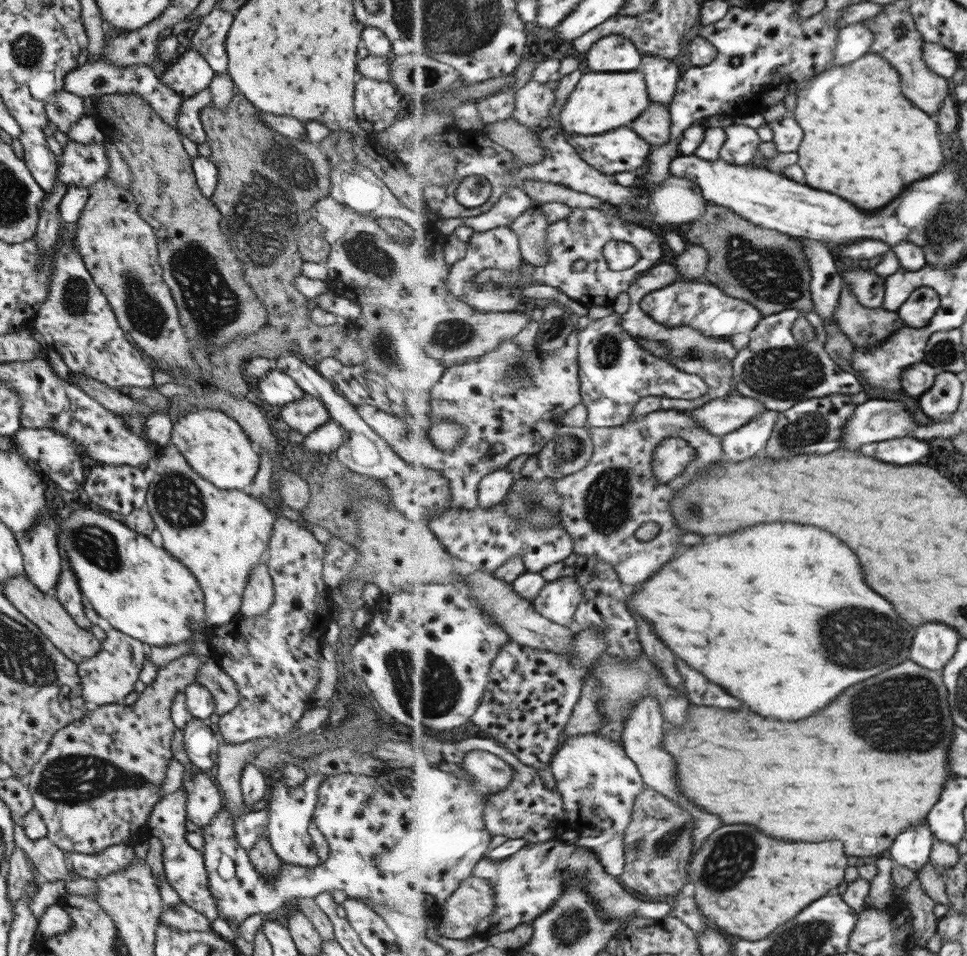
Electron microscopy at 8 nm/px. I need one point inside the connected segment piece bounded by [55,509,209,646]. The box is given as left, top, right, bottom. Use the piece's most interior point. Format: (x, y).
(141, 591)

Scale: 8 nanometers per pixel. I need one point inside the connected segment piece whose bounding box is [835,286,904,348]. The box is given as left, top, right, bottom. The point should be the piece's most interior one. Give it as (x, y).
(865, 326)

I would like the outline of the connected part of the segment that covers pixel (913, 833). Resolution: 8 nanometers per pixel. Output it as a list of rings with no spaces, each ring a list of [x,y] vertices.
[[[928,823],[917,824],[913,826],[913,830],[908,828],[893,841],[892,848],[889,849],[890,858],[897,865],[906,866],[918,872],[930,862],[930,854],[936,840]]]

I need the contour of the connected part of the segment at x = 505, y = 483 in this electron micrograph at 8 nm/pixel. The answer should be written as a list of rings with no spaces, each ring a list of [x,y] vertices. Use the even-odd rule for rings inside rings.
[[[505,468],[483,477],[480,482],[479,506],[491,508],[499,502],[503,503],[515,480],[515,474]]]

